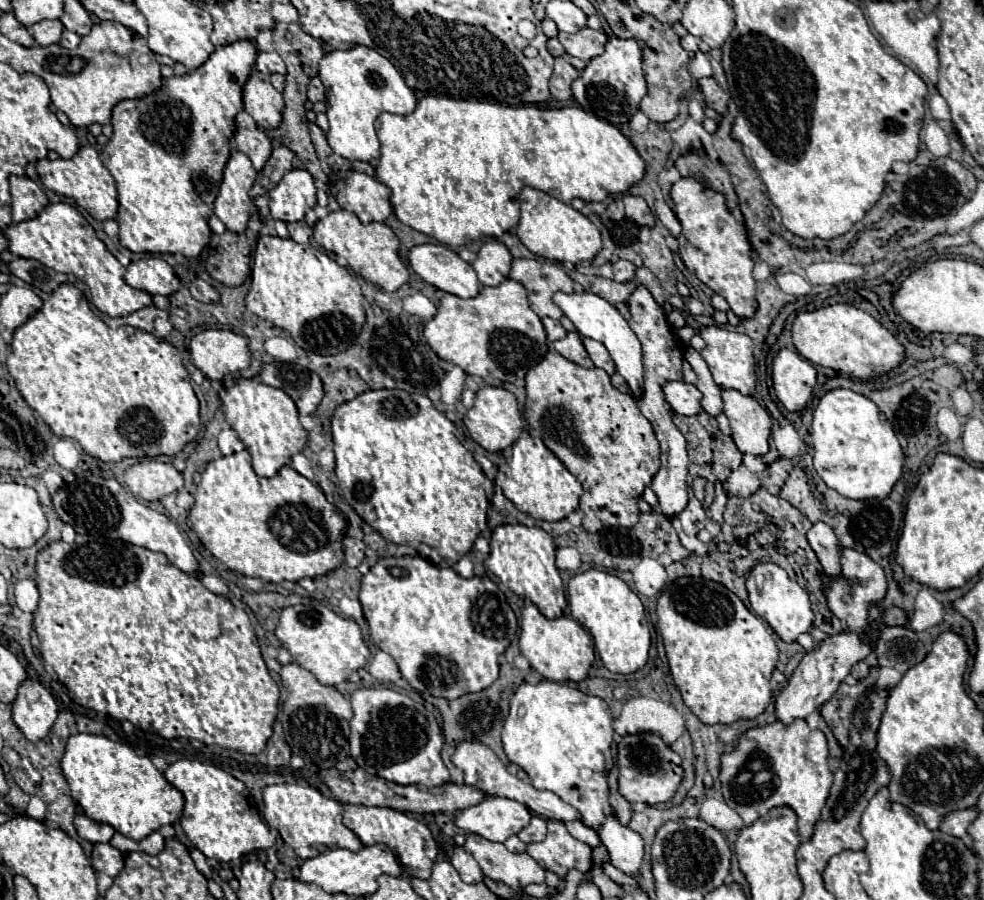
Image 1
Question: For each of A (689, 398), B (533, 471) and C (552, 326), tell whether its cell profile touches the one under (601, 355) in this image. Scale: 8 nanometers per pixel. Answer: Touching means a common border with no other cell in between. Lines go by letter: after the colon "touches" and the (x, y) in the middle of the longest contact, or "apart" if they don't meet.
A: apart
B: apart
C: apart

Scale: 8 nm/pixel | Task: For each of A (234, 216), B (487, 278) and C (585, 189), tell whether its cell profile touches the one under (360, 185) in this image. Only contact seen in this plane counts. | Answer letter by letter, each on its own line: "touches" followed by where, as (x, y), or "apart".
A: apart
B: apart
C: touches (388, 188)

